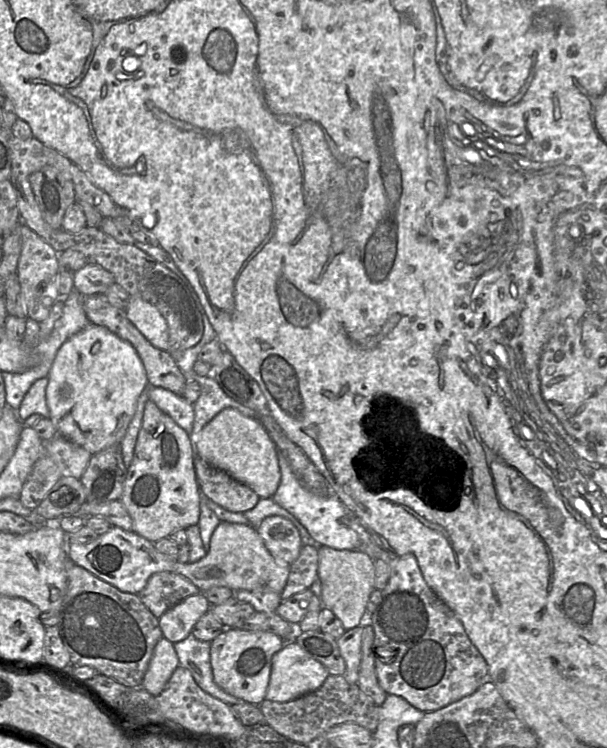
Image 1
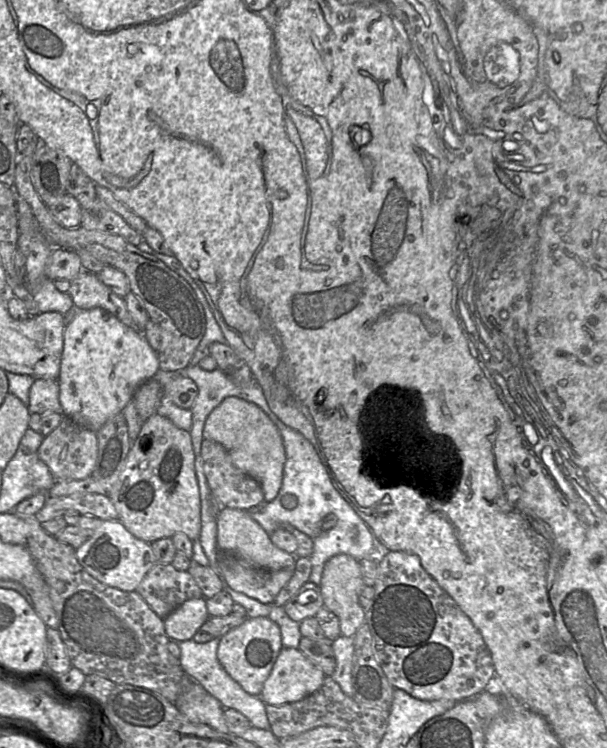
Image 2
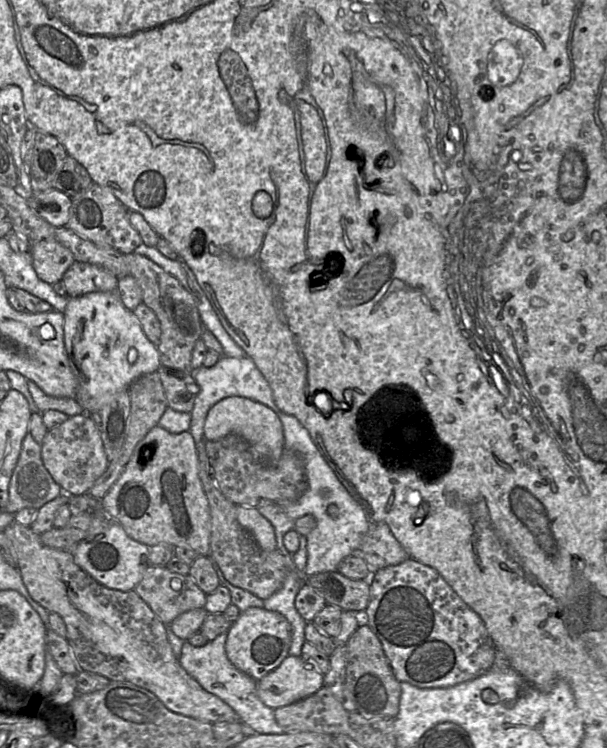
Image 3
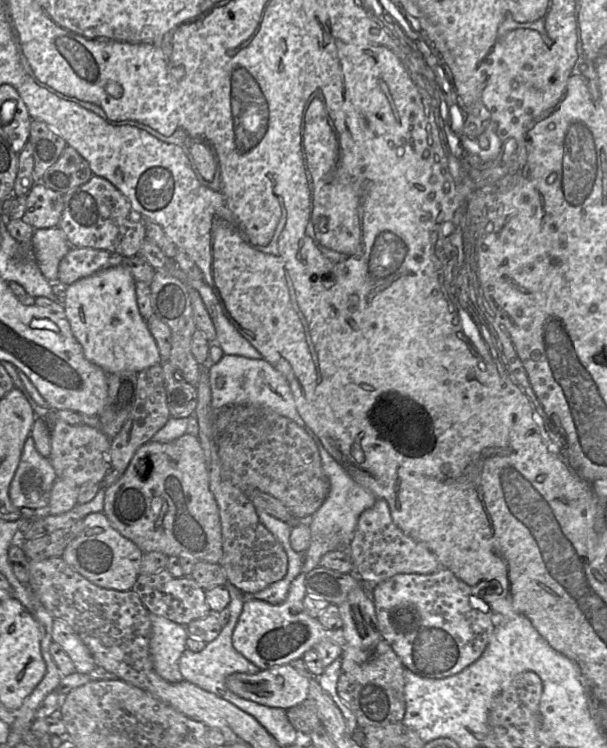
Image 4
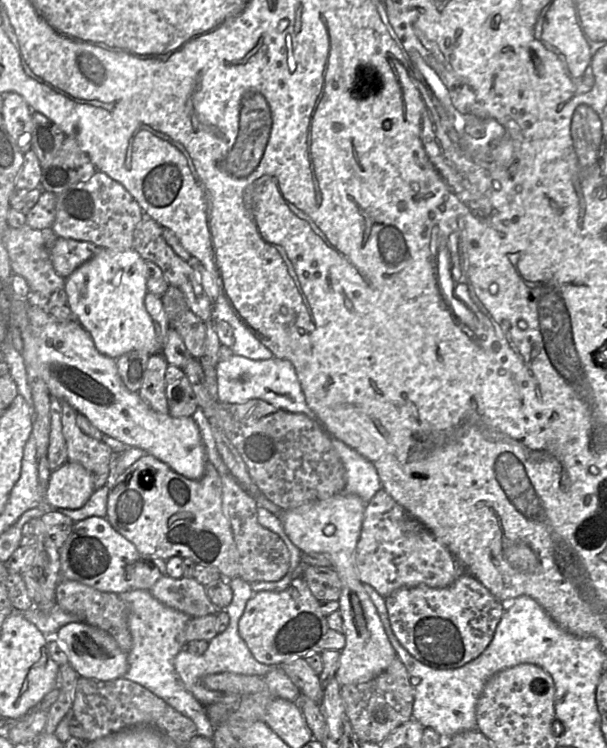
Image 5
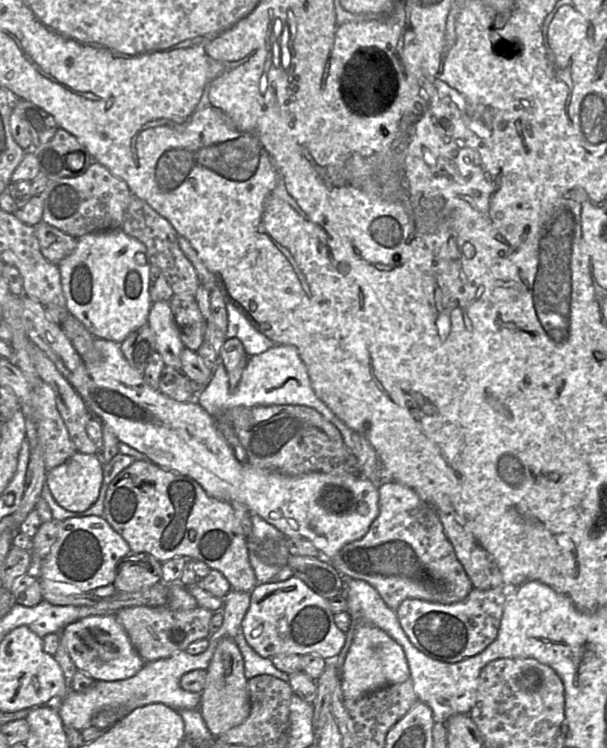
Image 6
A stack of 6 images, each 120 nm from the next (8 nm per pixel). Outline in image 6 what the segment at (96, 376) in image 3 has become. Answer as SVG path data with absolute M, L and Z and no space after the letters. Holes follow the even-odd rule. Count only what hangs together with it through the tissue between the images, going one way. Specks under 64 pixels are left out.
M121 229L93 232L78 238L75 250L57 265L66 309L95 337L122 343L126 337L148 323L151 307L149 276L151 263L146 246Z

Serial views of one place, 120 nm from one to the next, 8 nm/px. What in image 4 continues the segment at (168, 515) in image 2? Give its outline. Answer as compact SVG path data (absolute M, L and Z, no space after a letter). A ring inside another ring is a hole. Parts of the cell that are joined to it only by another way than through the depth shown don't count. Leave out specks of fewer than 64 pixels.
M184 434L178 439L142 445L122 477L105 490L103 513L111 526L134 542L144 553L161 552L169 557L191 555L197 561L219 564L222 530L217 502L209 488L209 475L198 437Z

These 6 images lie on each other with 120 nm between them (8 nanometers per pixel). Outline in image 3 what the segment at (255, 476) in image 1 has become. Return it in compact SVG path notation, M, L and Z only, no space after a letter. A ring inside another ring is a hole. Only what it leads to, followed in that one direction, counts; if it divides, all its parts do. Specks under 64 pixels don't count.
M229 396L217 402L208 412L204 425L206 441L234 434L245 439L253 453L267 464L276 463L284 452L284 431L277 414L266 405L241 396Z

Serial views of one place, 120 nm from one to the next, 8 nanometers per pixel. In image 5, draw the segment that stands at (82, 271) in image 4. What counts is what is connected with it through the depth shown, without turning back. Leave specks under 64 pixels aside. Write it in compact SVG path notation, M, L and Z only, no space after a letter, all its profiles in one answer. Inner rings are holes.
M58 237L49 254L57 274L66 279L101 248L91 242Z

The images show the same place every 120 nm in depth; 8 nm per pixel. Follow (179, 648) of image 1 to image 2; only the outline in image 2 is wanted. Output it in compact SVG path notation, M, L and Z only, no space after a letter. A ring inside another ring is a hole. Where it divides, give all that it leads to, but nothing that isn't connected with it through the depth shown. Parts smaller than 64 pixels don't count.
M213 638L206 643L197 643L193 639L181 641L180 647L180 665L185 674L193 680L196 680L205 690L214 696L222 706L227 709L235 709L242 713L250 721L251 726L270 730L270 724L266 713L266 703L259 697L247 693L231 676L225 671L217 658L217 649L220 638Z

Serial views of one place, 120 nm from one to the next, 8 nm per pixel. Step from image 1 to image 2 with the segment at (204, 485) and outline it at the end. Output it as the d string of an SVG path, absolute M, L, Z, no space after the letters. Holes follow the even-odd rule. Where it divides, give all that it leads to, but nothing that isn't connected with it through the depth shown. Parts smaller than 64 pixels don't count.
M204 440L202 442L201 457L208 486L213 498L221 507L241 509L251 513L254 512L257 506L266 503L260 483L235 467L227 450L221 444Z

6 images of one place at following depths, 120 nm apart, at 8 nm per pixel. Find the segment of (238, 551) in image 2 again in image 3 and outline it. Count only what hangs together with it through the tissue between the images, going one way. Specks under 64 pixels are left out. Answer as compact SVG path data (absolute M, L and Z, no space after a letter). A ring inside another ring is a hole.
M237 505L237 520L262 550L277 550L274 528L257 508Z

